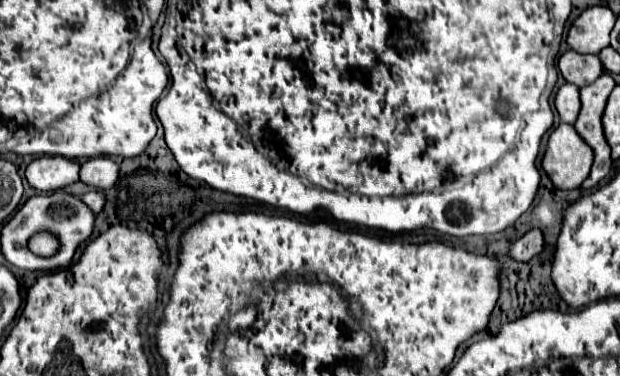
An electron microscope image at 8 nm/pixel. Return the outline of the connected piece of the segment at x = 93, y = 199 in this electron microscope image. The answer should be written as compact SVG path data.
M90 190L88 194L82 196L82 200L84 200L90 208L94 208L96 214L102 212L102 208L104 208L104 204L106 204L106 196L104 196L104 192L98 192L98 190Z

